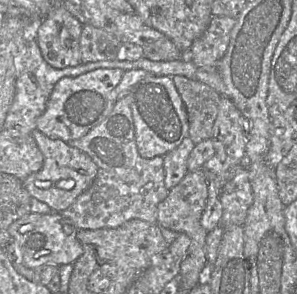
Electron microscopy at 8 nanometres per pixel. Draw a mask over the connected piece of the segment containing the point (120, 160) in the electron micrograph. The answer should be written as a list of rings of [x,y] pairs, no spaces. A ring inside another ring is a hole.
[[[132,95],[118,99],[109,115],[87,134],[67,142],[88,154],[98,171],[90,187],[81,193],[61,215],[77,229],[97,230],[120,227],[127,221],[139,219],[157,223],[157,206],[168,195],[165,187],[163,157],[142,158],[137,150],[132,117]]]

